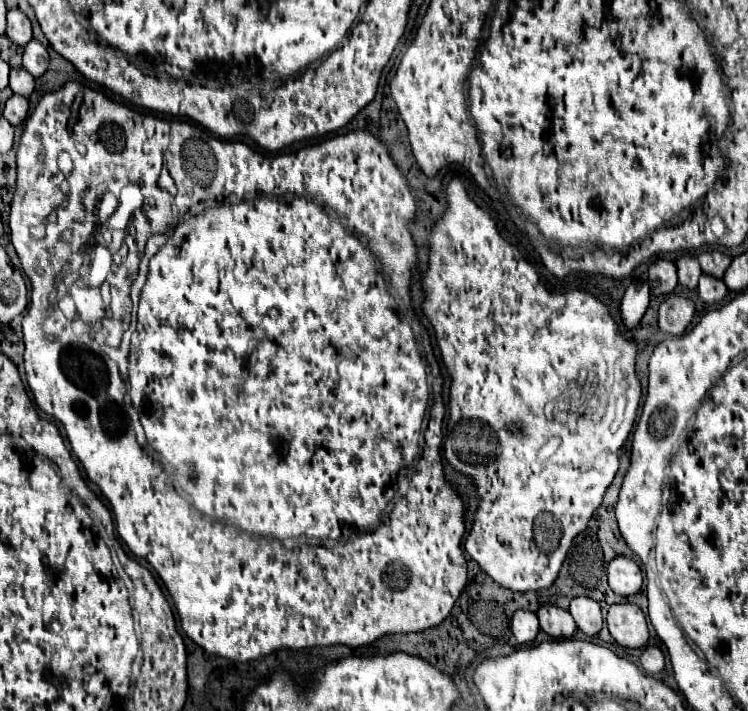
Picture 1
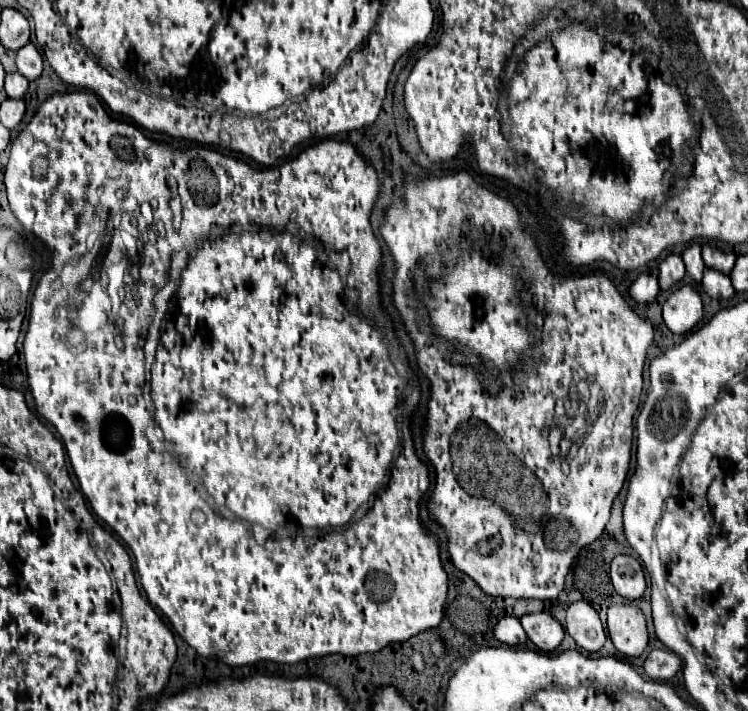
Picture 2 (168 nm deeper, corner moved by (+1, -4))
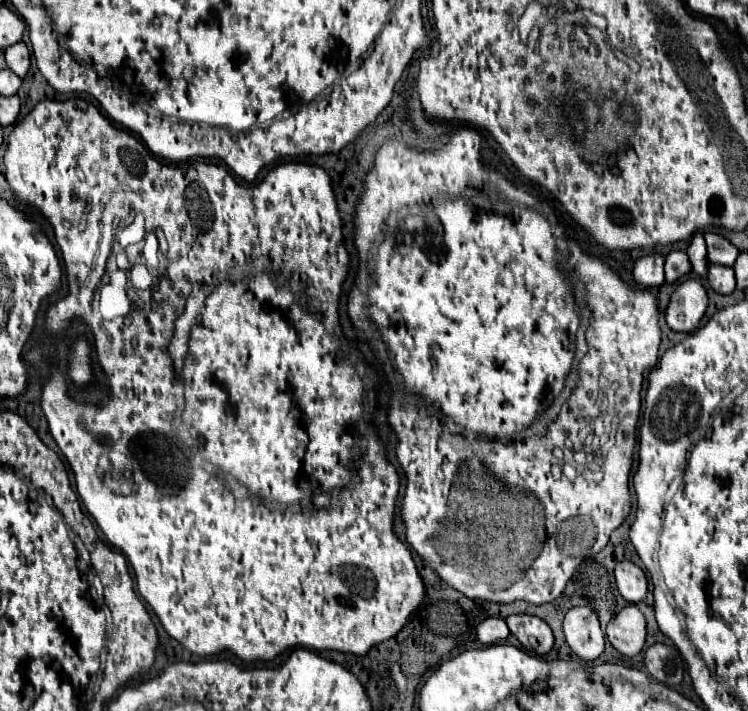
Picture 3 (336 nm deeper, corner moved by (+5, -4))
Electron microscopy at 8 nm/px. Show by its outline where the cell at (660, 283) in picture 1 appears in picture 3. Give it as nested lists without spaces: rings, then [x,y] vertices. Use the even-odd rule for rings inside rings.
[[[672,251],[666,257],[664,271],[666,271],[666,283],[674,283],[676,279],[688,275],[690,273],[690,259],[688,259],[688,255],[684,251]]]

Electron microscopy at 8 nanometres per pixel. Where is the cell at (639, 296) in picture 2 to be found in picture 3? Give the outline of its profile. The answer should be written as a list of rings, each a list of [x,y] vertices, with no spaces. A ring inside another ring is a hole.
[[[646,255],[636,261],[634,279],[642,287],[660,287],[664,283],[664,257]]]

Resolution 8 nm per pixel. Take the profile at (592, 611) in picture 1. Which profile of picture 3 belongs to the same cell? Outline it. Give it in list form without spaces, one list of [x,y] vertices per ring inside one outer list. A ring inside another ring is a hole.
[[[574,607],[566,613],[564,635],[570,649],[584,661],[594,661],[604,651],[604,633],[590,607]]]

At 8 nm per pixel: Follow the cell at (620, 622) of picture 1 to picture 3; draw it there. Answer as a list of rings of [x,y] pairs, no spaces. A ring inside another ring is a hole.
[[[626,605],[606,627],[608,641],[622,655],[634,657],[642,651],[646,641],[646,621],[636,605]]]

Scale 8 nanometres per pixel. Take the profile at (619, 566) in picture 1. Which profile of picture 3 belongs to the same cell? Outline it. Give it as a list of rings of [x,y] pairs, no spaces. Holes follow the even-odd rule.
[[[622,561],[616,565],[616,585],[620,595],[630,601],[630,603],[638,603],[646,597],[648,593],[648,579],[644,575],[644,571],[634,565],[632,561]]]

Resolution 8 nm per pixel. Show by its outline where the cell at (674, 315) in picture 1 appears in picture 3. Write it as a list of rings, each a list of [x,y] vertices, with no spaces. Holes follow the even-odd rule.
[[[686,279],[670,297],[666,323],[672,331],[694,331],[708,309],[708,293],[696,279]]]

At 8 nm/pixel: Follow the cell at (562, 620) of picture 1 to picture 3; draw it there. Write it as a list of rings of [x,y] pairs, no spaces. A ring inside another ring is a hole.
[[[510,615],[506,617],[506,625],[510,633],[536,655],[546,655],[554,645],[550,627],[534,615]]]

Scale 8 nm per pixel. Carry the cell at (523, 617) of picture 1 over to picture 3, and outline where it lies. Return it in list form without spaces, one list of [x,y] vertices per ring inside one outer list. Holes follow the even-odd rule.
[[[484,619],[482,623],[478,623],[478,629],[476,629],[476,637],[480,643],[484,645],[490,645],[490,643],[498,643],[502,639],[506,639],[510,635],[506,623],[502,619]]]

